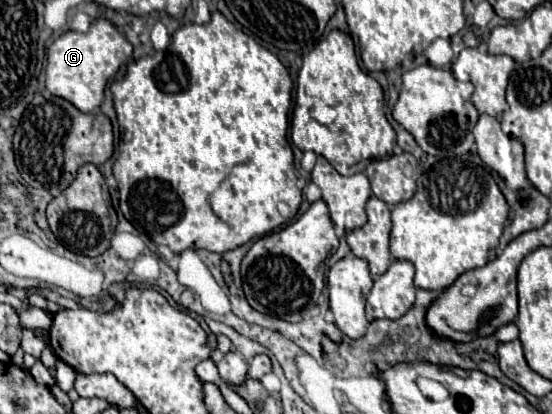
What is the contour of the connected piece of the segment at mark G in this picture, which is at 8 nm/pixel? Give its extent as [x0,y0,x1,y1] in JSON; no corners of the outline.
[46,18,132,112]

